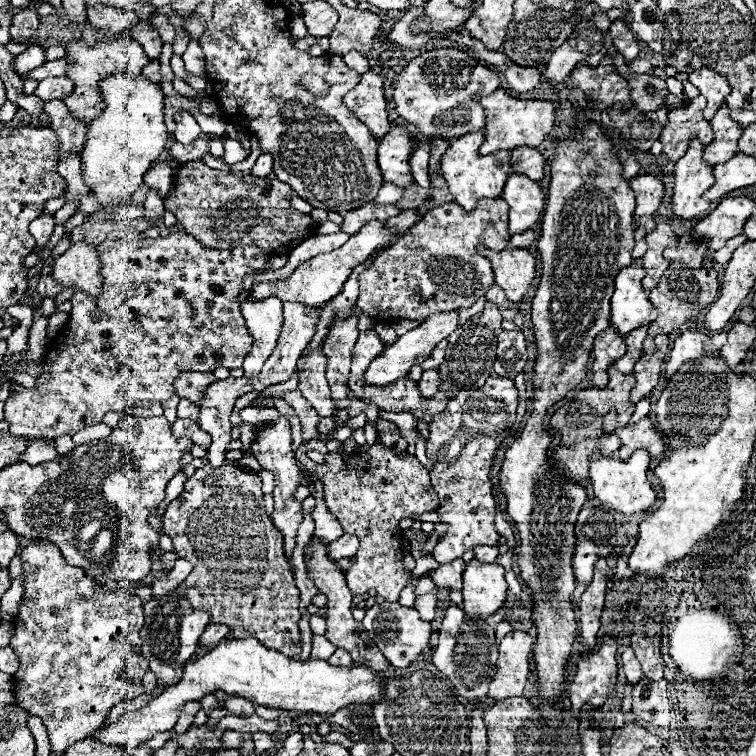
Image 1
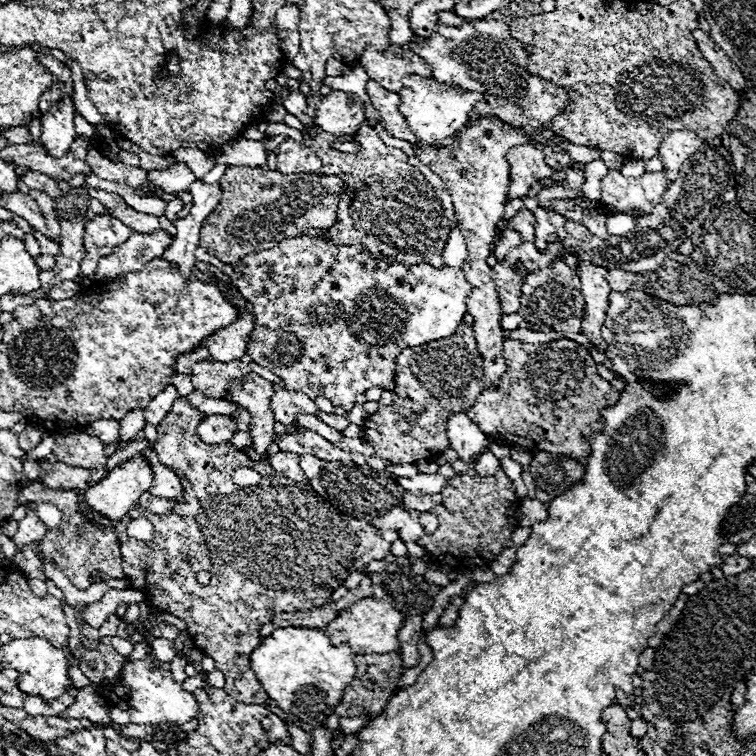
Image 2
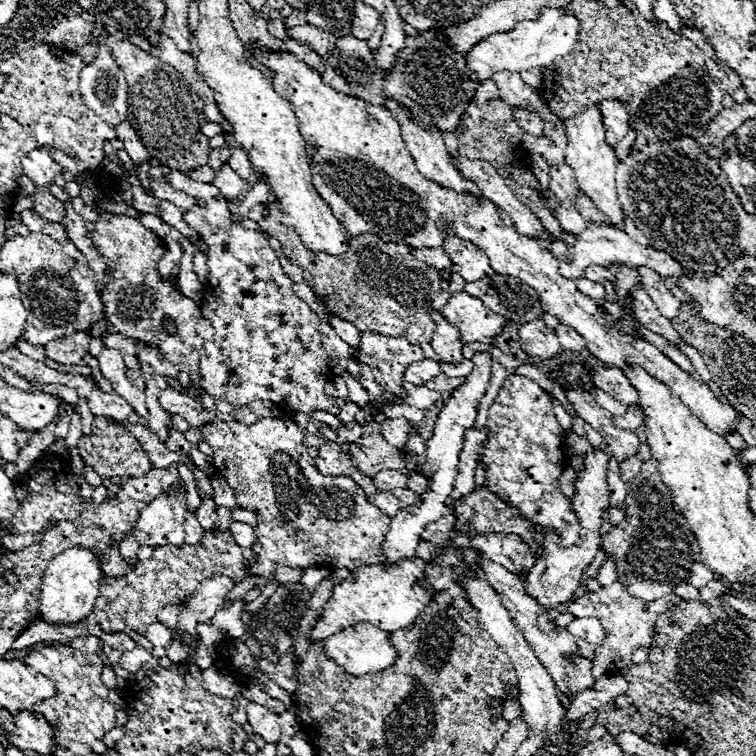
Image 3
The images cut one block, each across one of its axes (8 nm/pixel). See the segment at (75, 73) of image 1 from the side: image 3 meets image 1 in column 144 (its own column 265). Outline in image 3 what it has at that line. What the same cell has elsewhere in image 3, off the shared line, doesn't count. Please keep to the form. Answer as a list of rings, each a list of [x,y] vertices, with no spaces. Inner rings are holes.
[[[252,52],[262,64],[274,68],[274,90],[292,104],[300,134],[308,142],[306,148],[316,150],[306,152],[314,174],[314,186],[352,236],[358,236],[360,232],[374,232],[388,242],[410,244],[412,248],[438,248],[444,244],[446,226],[452,226],[456,236],[470,240],[486,252],[490,266],[498,274],[522,278],[530,284],[540,294],[544,310],[556,316],[560,324],[574,328],[586,340],[588,352],[600,362],[616,366],[618,370],[626,370],[630,366],[644,368],[650,376],[670,386],[670,390],[678,394],[680,400],[684,400],[684,404],[712,432],[720,436],[736,432],[740,414],[734,406],[720,402],[706,382],[690,378],[688,372],[684,372],[644,338],[630,336],[606,322],[596,300],[582,294],[576,288],[576,280],[568,280],[558,274],[558,260],[548,250],[542,250],[534,238],[520,236],[512,228],[504,226],[496,204],[488,198],[478,202],[470,192],[458,194],[452,188],[444,188],[424,178],[406,150],[398,122],[384,106],[336,92],[332,86],[322,82],[316,70],[296,60],[292,54]]]

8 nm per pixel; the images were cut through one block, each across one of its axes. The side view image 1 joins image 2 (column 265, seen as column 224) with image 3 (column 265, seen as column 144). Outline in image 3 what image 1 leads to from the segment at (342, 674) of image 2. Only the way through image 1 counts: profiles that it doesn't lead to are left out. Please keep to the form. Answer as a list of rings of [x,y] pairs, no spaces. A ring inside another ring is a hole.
[[[254,702],[248,704],[246,712],[248,712],[248,722],[254,728],[254,732],[260,734],[266,742],[276,744],[278,738],[280,738],[278,714],[270,712],[266,706],[260,706],[260,704],[254,704]]]

